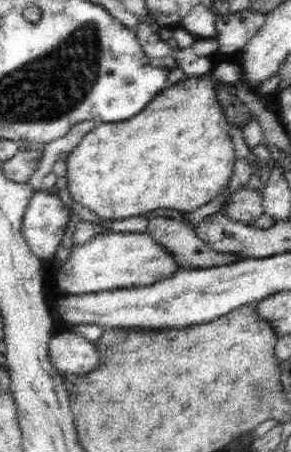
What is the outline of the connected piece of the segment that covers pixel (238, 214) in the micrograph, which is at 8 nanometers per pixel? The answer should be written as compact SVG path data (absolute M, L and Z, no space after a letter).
M241 188L233 197L231 203L225 209L225 215L229 219L249 224L253 219L263 215L263 194L261 190Z

